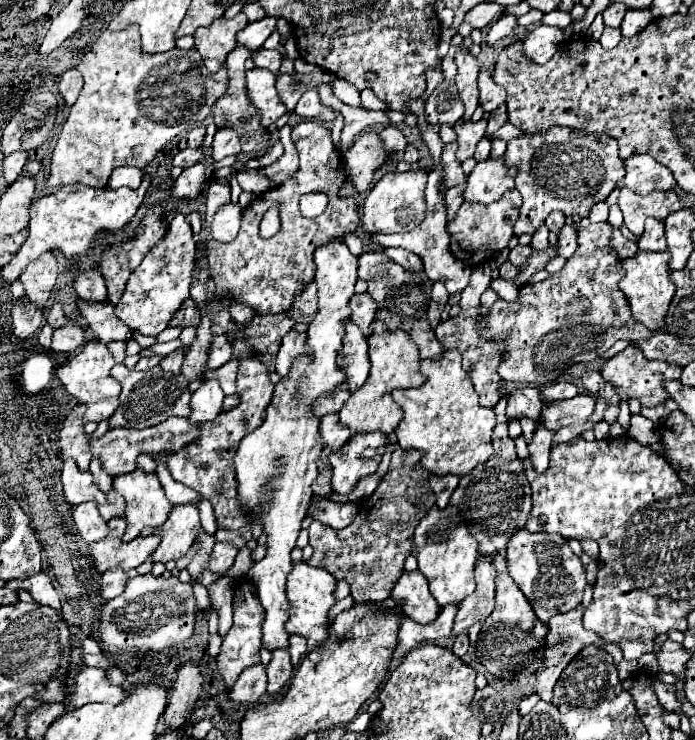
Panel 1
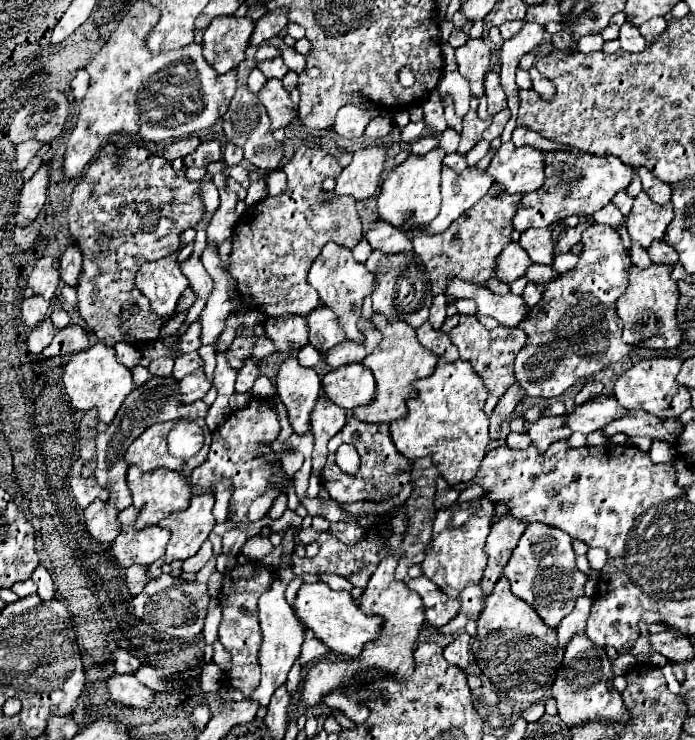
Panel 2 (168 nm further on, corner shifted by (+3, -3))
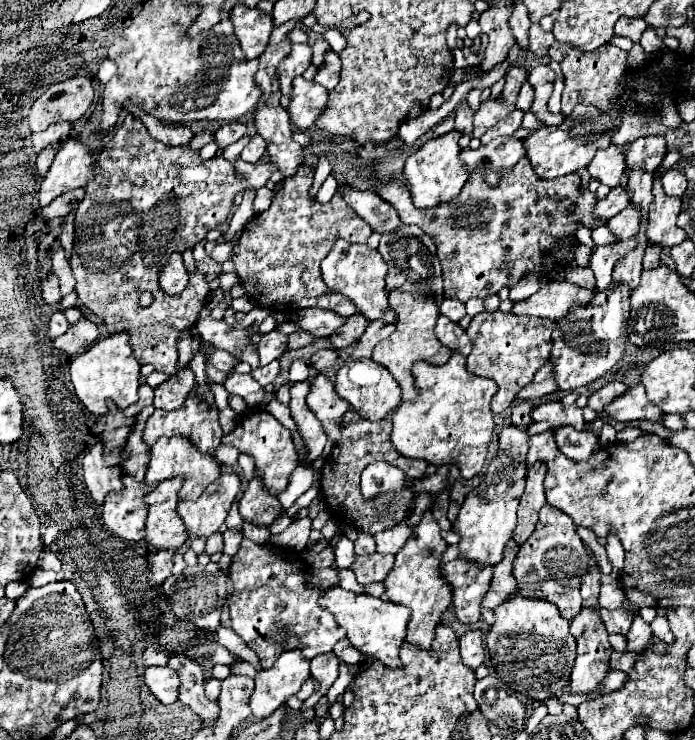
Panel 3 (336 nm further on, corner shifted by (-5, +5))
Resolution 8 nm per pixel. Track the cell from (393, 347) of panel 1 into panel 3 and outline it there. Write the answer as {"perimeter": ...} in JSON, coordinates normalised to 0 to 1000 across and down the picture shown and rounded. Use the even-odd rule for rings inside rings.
{"perimeter":[[[564,392],[561,395],[561,416],[567,416],[573,424],[570,446],[558,457],[553,457],[541,465],[535,486],[541,486],[544,492],[555,495],[564,503],[564,508],[570,511],[570,516],[578,524],[578,543],[587,543],[587,541],[599,538],[599,524],[596,524],[596,514],[590,505],[593,492],[601,486],[622,489],[622,492],[642,492],[650,481],[650,473],[645,468],[639,468],[624,451],[624,441],[633,427],[633,416],[627,411],[624,395],[578,397],[576,392]]]}

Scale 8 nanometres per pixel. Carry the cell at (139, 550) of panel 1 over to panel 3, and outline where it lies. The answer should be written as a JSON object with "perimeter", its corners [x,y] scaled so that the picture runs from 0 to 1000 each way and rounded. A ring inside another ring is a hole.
{"perimeter":[[[245,646],[230,651],[216,668],[210,668],[210,678],[213,678],[213,700],[210,700],[210,735],[213,741],[227,741],[227,743],[256,743],[259,738],[265,738],[265,732],[271,730],[268,722],[268,711],[262,705],[262,700],[253,692],[256,684],[256,665],[265,654],[265,646]]]}

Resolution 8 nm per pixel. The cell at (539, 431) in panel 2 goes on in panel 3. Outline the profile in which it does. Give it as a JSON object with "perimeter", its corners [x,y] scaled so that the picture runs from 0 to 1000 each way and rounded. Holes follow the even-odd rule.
{"perimeter":[[[783,543],[765,554],[765,568],[786,568],[794,576],[806,573],[820,573],[829,581],[840,578],[840,565],[837,554],[832,549],[809,549],[809,543]]]}

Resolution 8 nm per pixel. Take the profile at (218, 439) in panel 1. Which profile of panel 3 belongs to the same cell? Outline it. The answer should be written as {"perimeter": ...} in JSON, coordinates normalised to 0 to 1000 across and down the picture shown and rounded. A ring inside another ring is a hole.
{"perimeter":[[[363,554],[360,559],[348,562],[348,568],[342,570],[342,578],[331,586],[322,586],[319,597],[334,600],[345,611],[365,616],[368,632],[374,635],[374,641],[380,641],[380,654],[386,665],[391,665],[394,670],[400,670],[414,657],[414,643],[426,632],[426,605],[423,605],[417,581],[409,578],[388,557]]]}

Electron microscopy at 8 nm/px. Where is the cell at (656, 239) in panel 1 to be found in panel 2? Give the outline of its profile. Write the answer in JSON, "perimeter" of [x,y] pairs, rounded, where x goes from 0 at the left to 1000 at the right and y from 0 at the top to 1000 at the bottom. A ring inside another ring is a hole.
{"perimeter":[[[955,324],[938,327],[938,332],[932,335],[932,343],[935,343],[938,354],[944,354],[944,357],[964,357],[964,359],[970,359],[976,354],[973,338],[967,338],[967,332],[961,332]]]}

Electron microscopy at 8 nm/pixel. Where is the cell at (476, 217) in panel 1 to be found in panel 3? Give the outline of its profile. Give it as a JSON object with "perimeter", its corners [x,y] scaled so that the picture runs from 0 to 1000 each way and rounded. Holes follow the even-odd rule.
{"perimeter":[[[757,211],[748,214],[742,224],[719,230],[714,251],[699,249],[691,232],[679,232],[665,259],[650,270],[650,284],[645,284],[645,273],[613,284],[599,281],[584,249],[573,243],[541,243],[535,235],[538,222],[541,216],[515,214],[509,227],[518,230],[521,241],[541,254],[547,268],[570,281],[581,303],[607,308],[624,324],[627,346],[636,357],[639,403],[659,403],[665,408],[673,408],[676,403],[696,405],[717,397],[717,392],[725,386],[737,389],[757,370],[768,368],[788,373],[791,368],[809,362],[809,357],[803,357],[794,346],[794,335],[809,322],[826,322],[832,303],[855,311],[875,300],[852,289],[860,268],[855,259],[837,257],[837,243],[832,235],[780,243],[765,230]],[[820,278],[826,278],[826,286],[820,286]]]}

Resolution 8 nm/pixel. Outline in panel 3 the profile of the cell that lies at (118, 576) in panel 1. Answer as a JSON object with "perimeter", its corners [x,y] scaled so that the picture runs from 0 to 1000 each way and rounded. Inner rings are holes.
{"perimeter":[[[224,746],[219,751],[219,778],[224,786],[236,786],[236,781],[247,778],[247,765],[250,765],[250,746]]]}

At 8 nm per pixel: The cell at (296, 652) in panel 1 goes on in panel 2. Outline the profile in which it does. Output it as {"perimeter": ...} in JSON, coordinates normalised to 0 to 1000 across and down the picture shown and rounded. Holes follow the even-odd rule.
{"perimeter":[[[429,889],[423,895],[417,908],[414,909],[414,916],[412,922],[413,932],[419,939],[427,935],[433,928],[433,923],[435,923],[433,904],[435,903],[432,899],[432,891]]]}

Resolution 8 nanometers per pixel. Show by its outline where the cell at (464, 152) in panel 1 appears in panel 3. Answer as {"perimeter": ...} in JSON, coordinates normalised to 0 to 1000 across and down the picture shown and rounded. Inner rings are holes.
{"perimeter":[[[705,132],[699,138],[694,138],[691,149],[682,157],[682,186],[691,186],[702,173],[708,173],[717,162],[722,162],[725,157],[731,157],[742,143],[725,143],[719,141],[714,132]]]}

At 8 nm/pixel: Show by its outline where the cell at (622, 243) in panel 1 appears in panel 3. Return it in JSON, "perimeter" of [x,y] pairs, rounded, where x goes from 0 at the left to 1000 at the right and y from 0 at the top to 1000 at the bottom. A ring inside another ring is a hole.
{"perimeter":[[[935,330],[935,335],[927,343],[927,365],[938,365],[938,362],[947,362],[950,359],[950,349],[947,349],[950,338],[953,338],[953,332]]]}

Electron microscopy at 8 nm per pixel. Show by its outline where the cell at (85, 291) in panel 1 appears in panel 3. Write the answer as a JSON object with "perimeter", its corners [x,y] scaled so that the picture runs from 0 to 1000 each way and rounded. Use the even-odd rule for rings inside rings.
{"perimeter":[[[101,286],[92,300],[89,300],[89,319],[86,319],[86,330],[95,341],[95,346],[104,346],[104,330],[106,330],[106,286]]]}

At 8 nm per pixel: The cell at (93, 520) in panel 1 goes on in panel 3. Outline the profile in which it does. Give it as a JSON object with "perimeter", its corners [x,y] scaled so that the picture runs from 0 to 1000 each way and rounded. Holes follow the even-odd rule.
{"perimeter":[[[178,641],[176,651],[178,662],[155,668],[147,684],[150,708],[181,732],[201,732],[210,724],[213,697],[213,681],[207,678],[207,670],[222,662],[224,654],[210,654],[187,641]]]}

